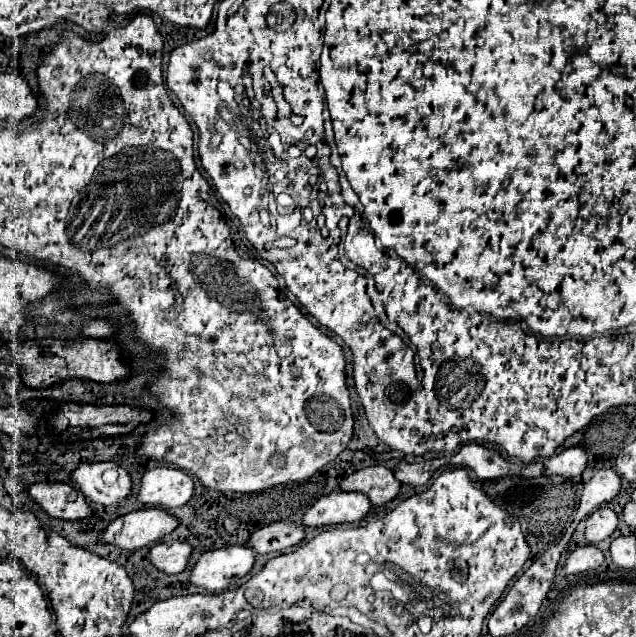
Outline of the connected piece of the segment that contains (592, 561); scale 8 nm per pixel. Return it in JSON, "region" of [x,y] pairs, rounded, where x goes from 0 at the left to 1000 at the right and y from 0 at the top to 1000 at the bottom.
{"region":[[[914,857],[907,863],[901,863],[892,876],[888,885],[888,898],[892,901],[907,901],[907,898],[920,898],[920,895],[936,895],[948,885],[951,873],[939,857]]]}

